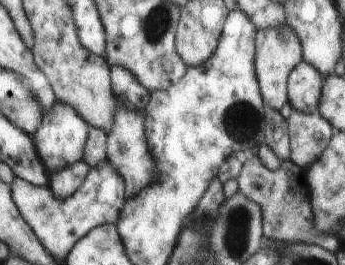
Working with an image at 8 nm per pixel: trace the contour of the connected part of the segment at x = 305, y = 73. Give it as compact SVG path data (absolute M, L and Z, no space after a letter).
M300 62L288 76L288 102L292 110L304 114L320 114L322 74L308 62Z

